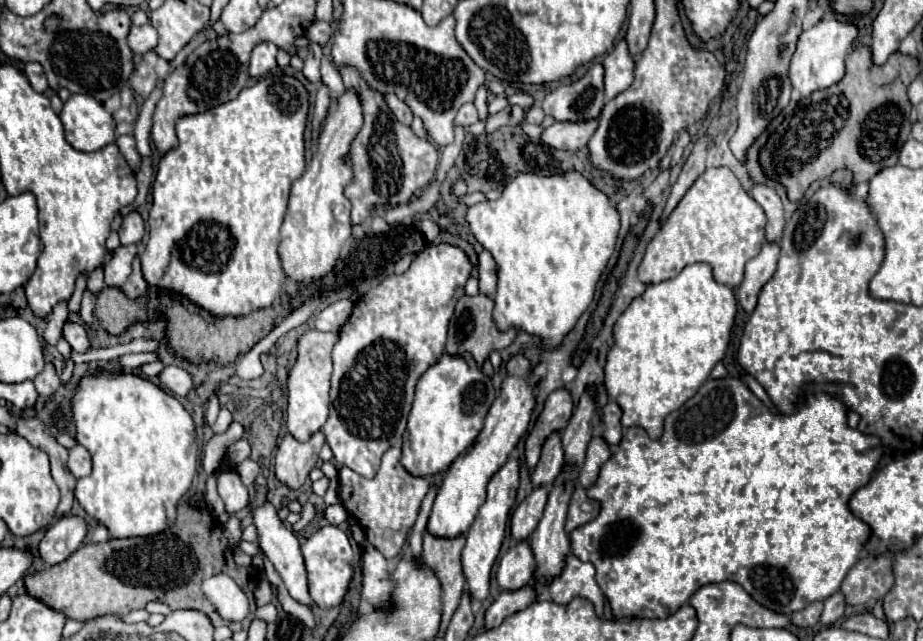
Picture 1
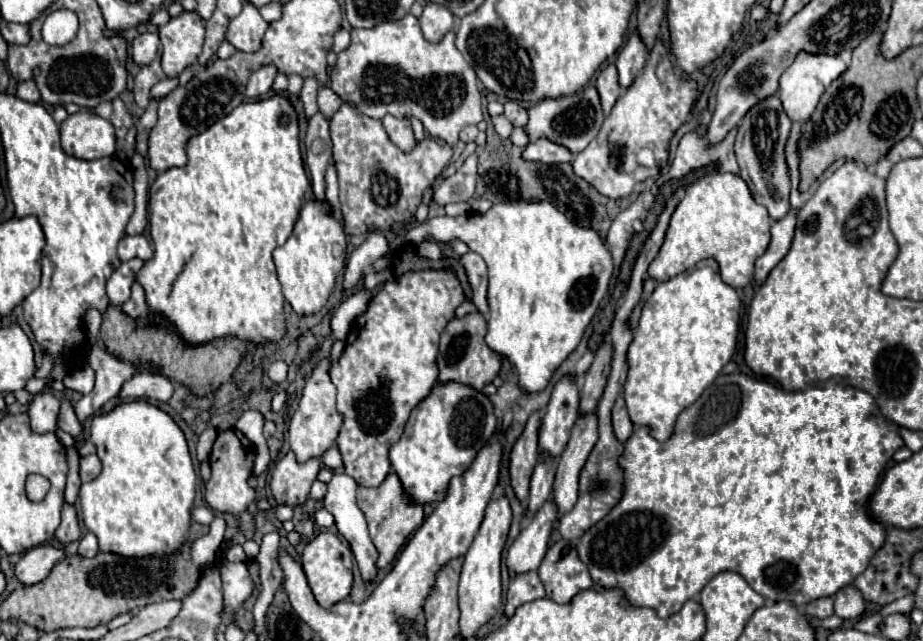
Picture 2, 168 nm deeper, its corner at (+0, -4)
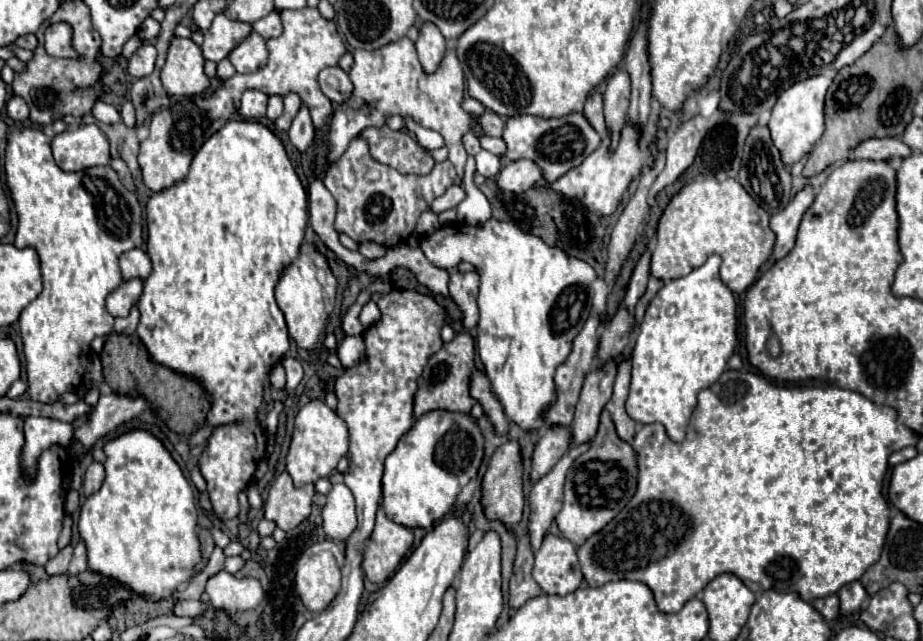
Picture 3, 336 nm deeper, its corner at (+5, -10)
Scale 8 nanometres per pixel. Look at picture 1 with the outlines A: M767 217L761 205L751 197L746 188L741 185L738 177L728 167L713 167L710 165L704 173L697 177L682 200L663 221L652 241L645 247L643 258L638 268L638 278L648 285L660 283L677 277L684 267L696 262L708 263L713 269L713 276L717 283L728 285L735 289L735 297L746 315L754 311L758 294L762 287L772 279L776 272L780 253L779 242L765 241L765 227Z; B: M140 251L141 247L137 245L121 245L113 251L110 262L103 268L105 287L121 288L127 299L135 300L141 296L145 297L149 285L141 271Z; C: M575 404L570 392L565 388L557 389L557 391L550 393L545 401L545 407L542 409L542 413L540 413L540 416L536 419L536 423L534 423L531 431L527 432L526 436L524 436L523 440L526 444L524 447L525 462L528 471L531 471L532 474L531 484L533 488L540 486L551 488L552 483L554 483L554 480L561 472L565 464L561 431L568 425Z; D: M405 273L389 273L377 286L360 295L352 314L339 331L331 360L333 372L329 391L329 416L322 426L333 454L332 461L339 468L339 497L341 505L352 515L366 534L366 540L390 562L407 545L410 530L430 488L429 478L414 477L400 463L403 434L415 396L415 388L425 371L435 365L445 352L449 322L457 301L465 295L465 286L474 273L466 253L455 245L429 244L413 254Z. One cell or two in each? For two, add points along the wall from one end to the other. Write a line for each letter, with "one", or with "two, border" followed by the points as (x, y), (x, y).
A: two, border (765, 242), (761, 245), (760, 250), (745, 264), (743, 279), (736, 289)
B: two, border (138, 256), (133, 259), (131, 272), (122, 287)
C: two, border (560, 432), (554, 430), (543, 441), (539, 459), (531, 472)
D: two, border (400, 448), (393, 445), (381, 457), (377, 471), (371, 478), (346, 466), (339, 468)

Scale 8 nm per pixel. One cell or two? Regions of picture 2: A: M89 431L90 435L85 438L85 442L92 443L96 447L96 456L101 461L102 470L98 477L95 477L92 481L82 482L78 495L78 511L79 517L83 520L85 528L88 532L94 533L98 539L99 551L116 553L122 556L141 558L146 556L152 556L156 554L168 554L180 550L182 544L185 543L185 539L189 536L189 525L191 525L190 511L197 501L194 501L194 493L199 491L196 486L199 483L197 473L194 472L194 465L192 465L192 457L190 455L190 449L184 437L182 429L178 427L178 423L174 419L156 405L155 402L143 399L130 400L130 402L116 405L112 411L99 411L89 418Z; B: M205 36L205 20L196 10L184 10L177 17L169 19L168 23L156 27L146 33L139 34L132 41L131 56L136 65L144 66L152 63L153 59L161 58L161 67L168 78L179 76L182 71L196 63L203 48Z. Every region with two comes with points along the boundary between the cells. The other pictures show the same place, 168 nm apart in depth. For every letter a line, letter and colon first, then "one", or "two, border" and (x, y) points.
A: one
B: two, border (155, 29), (158, 35), (160, 56)

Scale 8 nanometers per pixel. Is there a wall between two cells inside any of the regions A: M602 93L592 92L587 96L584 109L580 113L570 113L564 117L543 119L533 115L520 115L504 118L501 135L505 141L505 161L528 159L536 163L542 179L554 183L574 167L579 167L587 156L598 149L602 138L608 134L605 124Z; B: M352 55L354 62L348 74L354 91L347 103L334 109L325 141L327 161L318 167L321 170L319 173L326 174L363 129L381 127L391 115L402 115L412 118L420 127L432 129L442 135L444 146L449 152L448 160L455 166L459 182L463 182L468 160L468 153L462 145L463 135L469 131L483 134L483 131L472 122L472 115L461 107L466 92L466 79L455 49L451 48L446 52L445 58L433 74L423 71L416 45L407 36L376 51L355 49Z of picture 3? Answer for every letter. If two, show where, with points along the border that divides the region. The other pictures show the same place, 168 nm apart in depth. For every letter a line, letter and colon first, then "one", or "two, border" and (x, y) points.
A: two, border (582, 112), (586, 120), (602, 137)
B: one

